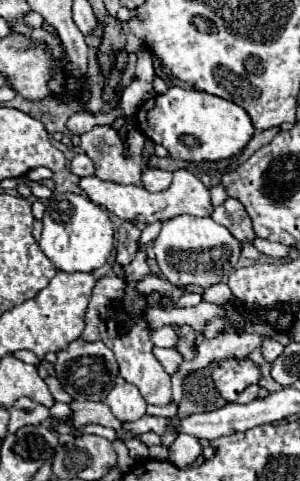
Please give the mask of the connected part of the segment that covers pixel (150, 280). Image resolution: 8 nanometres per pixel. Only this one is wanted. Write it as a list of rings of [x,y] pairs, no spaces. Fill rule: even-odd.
[[[147,275],[147,277],[143,277],[141,281],[137,281],[135,291],[141,293],[141,295],[149,295],[151,291],[159,291],[159,293],[167,295],[171,301],[177,301],[177,299],[185,293],[183,289],[173,287],[169,281],[161,279],[161,277],[155,277],[155,275]]]

